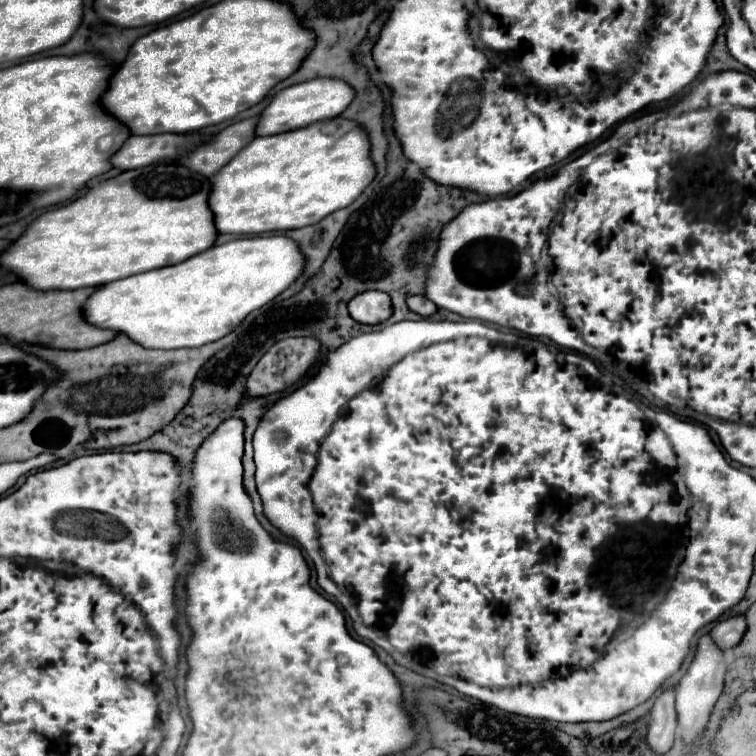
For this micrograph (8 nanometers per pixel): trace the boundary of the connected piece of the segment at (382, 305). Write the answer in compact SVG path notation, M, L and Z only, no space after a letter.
M364 291L348 303L348 311L354 321L366 323L366 325L376 325L376 323L386 321L392 315L392 305L390 305L390 297L386 293Z

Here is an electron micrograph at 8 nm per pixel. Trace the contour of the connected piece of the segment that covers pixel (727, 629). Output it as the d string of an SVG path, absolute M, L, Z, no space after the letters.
M740 615L740 617L734 617L734 619L720 621L710 631L710 637L718 645L718 649L728 651L728 649L734 649L740 643L744 631L746 631L746 623L744 623L744 615Z

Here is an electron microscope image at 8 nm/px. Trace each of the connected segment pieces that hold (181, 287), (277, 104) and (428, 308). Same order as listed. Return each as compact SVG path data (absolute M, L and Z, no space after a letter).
M242 237L210 247L178 265L102 285L84 303L84 317L96 327L126 333L148 349L200 347L226 337L252 311L284 293L304 273L304 267L306 255L290 237Z
M318 77L318 79L306 81L306 83L286 87L272 99L272 103L260 115L260 125L256 127L256 133L258 135L276 135L276 133L300 129L318 119L338 117L340 113L344 113L350 107L354 97L356 97L356 91L350 83L346 83L344 79L332 79L332 77Z
M410 295L408 297L408 309L422 315L422 317L430 317L432 313L436 313L436 305L430 303L424 295Z

